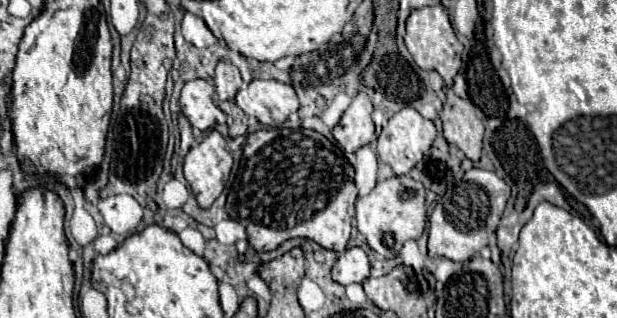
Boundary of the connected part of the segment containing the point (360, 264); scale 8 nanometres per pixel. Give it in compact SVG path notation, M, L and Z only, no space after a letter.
M349 247L343 253L339 253L335 265L333 265L333 281L339 285L351 285L361 283L369 277L369 257L359 247Z

